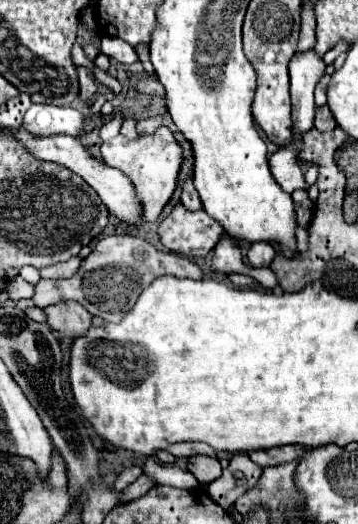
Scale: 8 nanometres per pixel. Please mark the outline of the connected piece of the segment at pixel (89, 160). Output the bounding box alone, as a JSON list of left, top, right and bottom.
[17,127,145,227]

